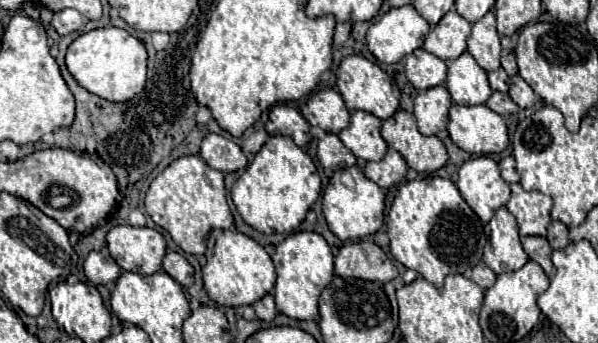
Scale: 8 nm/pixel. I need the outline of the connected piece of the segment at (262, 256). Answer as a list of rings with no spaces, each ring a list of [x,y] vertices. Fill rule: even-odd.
[[[225,229],[219,231],[215,237],[213,255],[207,259],[203,267],[203,283],[207,295],[219,305],[225,307],[251,305],[265,297],[275,287],[273,261],[257,241],[235,229]]]

